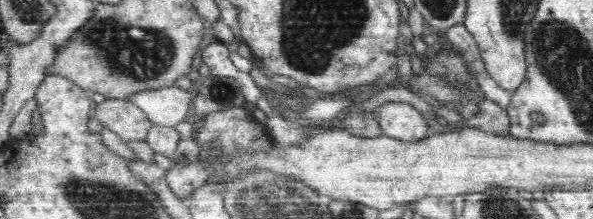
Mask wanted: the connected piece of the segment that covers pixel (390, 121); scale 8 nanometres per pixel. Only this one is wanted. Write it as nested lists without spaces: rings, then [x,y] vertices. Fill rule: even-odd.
[[[386,102],[375,108],[383,135],[402,142],[428,138],[428,121],[422,112],[405,102]]]

